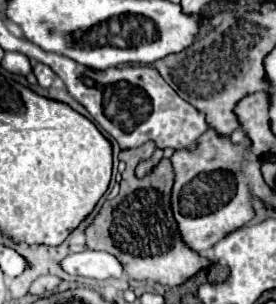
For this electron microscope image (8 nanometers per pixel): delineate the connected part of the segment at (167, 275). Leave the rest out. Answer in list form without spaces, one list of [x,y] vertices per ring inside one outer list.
[[[152,141],[144,143],[136,149],[120,151],[120,159],[126,163],[126,169],[122,173],[120,181],[120,193],[112,201],[106,201],[94,221],[86,227],[86,249],[106,251],[114,255],[126,275],[136,281],[156,281],[166,287],[182,285],[186,279],[196,275],[200,269],[208,267],[212,261],[206,257],[200,257],[198,253],[192,253],[182,241],[180,233],[176,229],[176,221],[172,221],[170,211],[170,189],[174,181],[174,171],[170,165],[170,159],[162,159],[158,167],[154,167],[146,177],[138,179],[134,169],[138,161],[150,159],[156,145]]]

